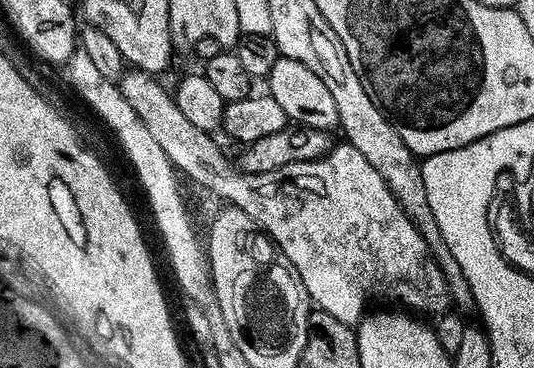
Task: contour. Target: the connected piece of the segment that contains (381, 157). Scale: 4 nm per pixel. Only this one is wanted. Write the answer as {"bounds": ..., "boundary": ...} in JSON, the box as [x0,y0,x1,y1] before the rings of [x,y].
{"bounds":[338,83,475,310],"boundary":[[[352,83],[352,97],[348,97],[348,107],[342,107],[338,113],[338,125],[346,132],[345,140],[368,163],[372,163],[379,175],[388,183],[392,195],[398,201],[398,206],[406,212],[406,217],[417,227],[420,235],[426,240],[426,246],[430,248],[430,253],[434,256],[434,262],[440,267],[440,271],[446,280],[446,289],[450,292],[450,300],[459,310],[475,308],[474,296],[468,287],[468,279],[464,279],[464,271],[460,271],[460,263],[456,263],[456,255],[448,251],[448,243],[444,243],[444,235],[440,235],[440,227],[432,215],[432,207],[428,207],[428,195],[424,191],[424,175],[419,158],[400,139],[400,131],[383,113],[377,101],[364,91],[364,87],[356,87]]]}

